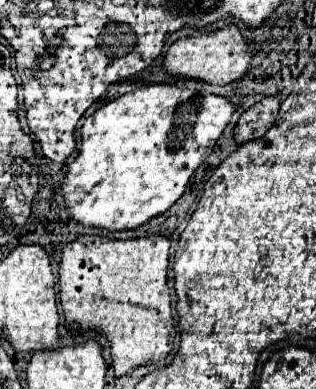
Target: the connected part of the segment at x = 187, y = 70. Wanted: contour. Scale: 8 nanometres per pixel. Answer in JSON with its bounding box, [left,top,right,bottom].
[163,25,253,85]

